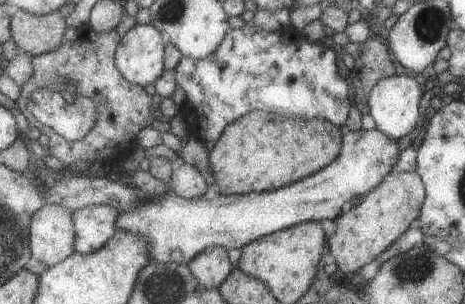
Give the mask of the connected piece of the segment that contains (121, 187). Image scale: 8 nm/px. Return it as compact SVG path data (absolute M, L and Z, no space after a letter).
M380 130L347 131L337 158L321 171L271 192L221 195L211 190L202 197L186 199L176 192L151 198L143 190L106 177L79 177L46 184L47 204L61 204L72 211L89 205L111 205L119 212L118 228L143 235L150 242L150 253L158 263L188 265L196 256L214 246L245 248L254 240L277 231L320 220L334 220L351 198L363 198L395 168L400 150L397 140Z

